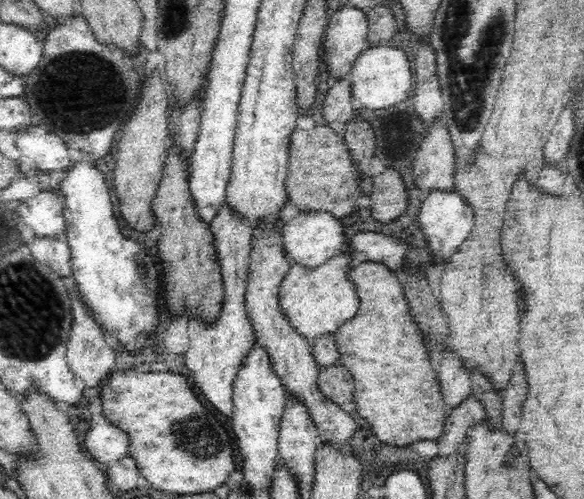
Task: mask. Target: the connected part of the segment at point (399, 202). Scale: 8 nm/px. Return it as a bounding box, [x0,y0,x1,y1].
[371,168,409,223]

